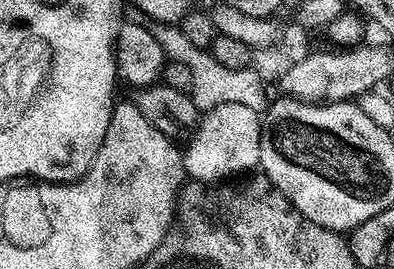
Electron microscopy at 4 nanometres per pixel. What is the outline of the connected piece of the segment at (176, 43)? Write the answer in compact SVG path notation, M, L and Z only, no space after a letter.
M162 25L155 32L165 56L173 62L184 63L190 67L193 77L190 94L195 107L202 113L207 113L218 105L228 103L246 105L246 107L250 107L257 112L267 106L268 97L266 97L264 91L264 88L266 88L265 82L255 73L253 68L232 70L227 68L226 65L219 64L218 59L213 57L209 50L191 44L186 35L179 29L179 26Z

